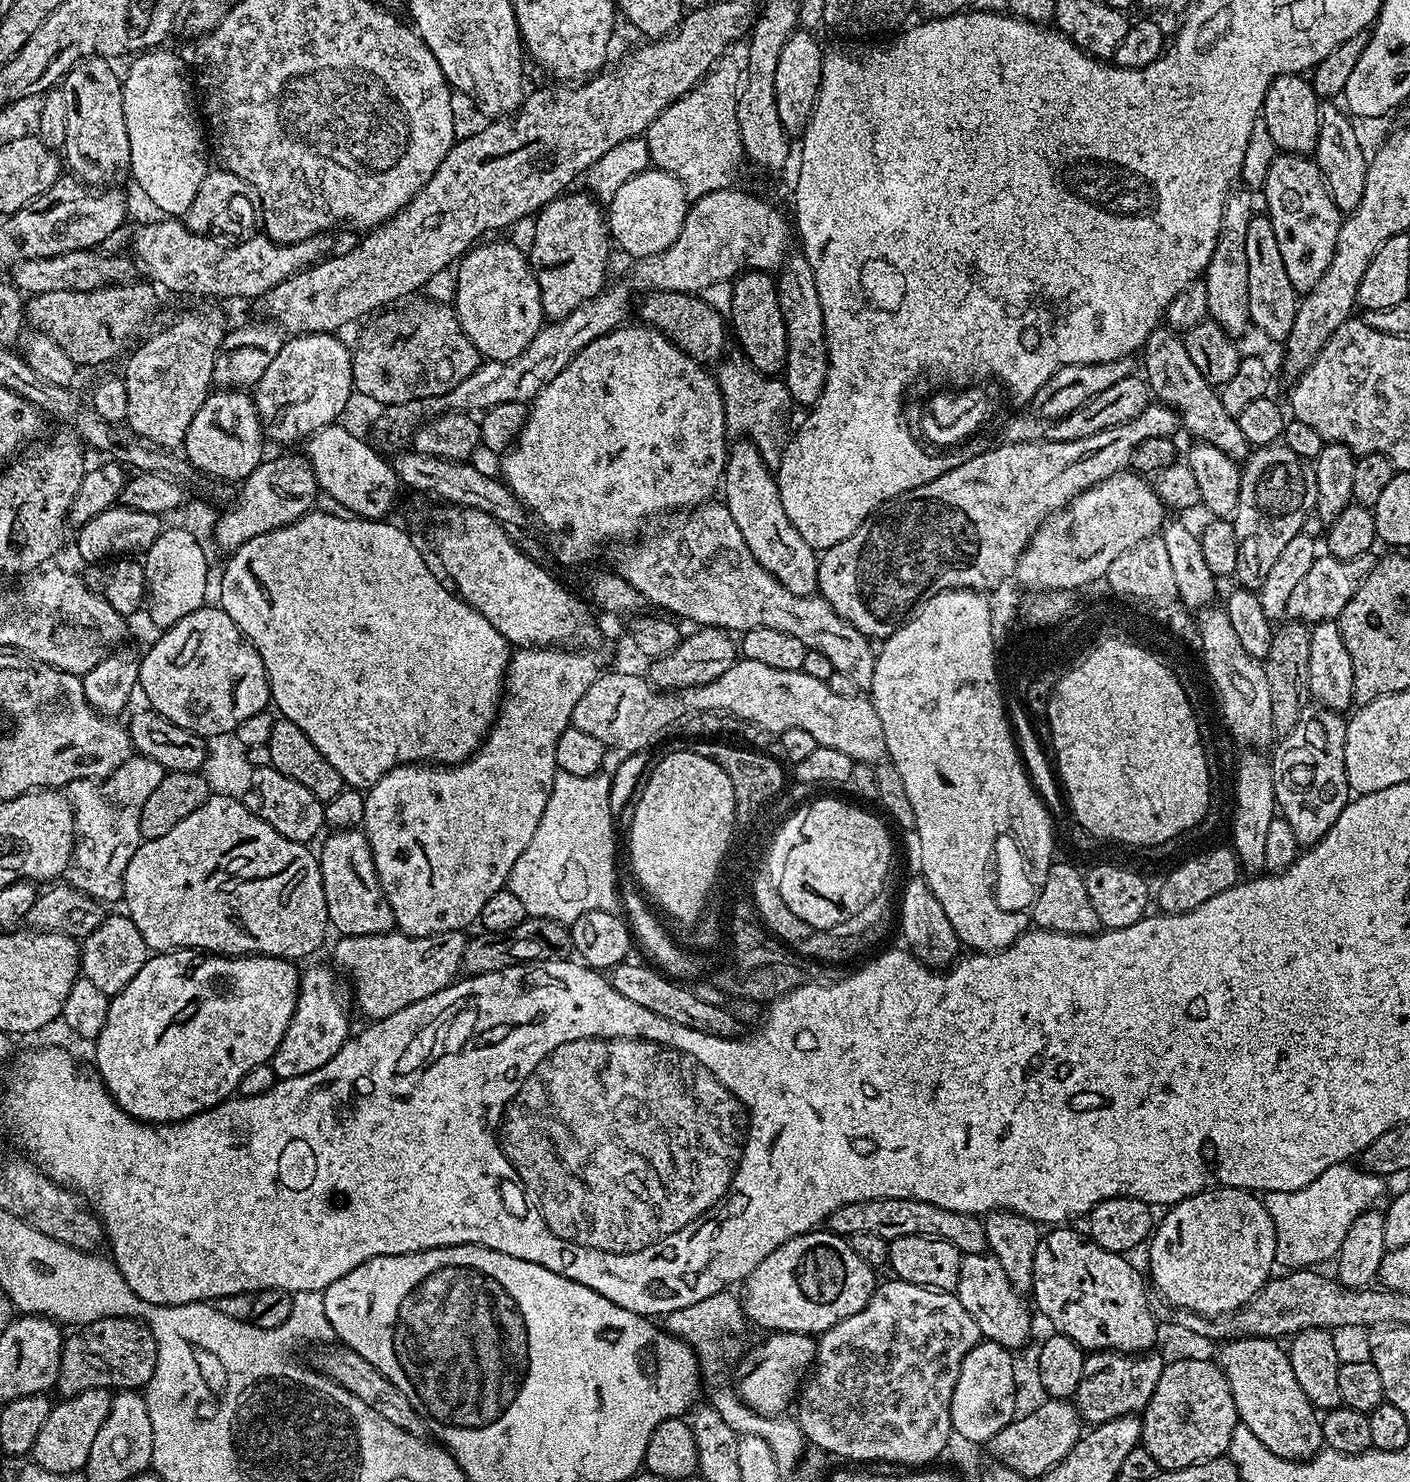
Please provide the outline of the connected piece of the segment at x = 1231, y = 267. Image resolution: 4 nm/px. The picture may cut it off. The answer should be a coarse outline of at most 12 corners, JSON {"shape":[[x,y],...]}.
{"shape":[[1233,187],[1202,277],[1210,319],[1250,325],[1246,230],[1253,193]]}

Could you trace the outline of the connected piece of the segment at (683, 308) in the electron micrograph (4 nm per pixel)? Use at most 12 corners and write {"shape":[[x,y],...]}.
{"shape":[[648,292],[639,319],[702,365],[730,328],[703,295]]}

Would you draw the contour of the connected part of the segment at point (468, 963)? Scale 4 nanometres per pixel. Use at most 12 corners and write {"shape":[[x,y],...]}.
{"shape":[[529,916],[514,930],[468,936],[468,976],[567,960],[571,927]]}

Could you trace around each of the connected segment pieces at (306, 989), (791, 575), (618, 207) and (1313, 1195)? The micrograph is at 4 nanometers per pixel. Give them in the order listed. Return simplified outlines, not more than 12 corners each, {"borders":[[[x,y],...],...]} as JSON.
{"borders":[[[329,968],[303,969],[270,1061],[277,1080],[326,1066],[350,1038]],[[731,445],[723,499],[750,554],[817,595],[817,549],[786,518],[773,469]],[[649,168],[623,184],[606,222],[636,260],[681,233],[683,184]],[[1355,1163],[1265,1192],[1276,1264],[1331,1261],[1384,1192]]]}

